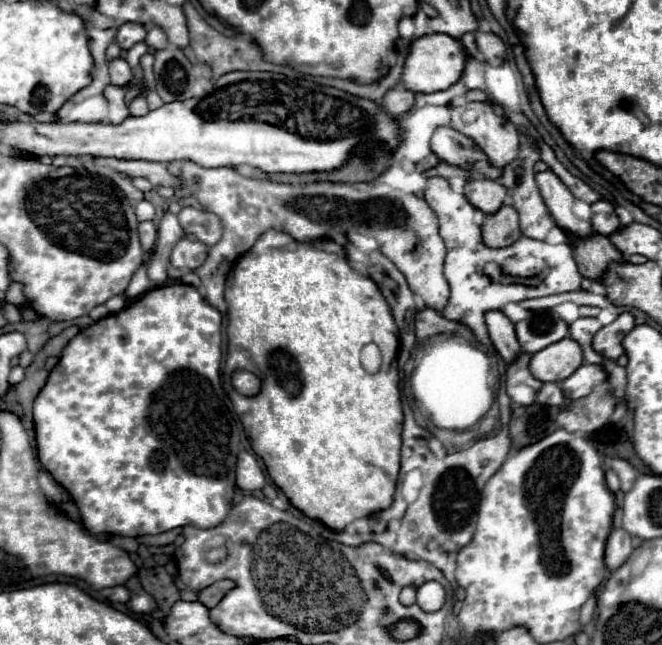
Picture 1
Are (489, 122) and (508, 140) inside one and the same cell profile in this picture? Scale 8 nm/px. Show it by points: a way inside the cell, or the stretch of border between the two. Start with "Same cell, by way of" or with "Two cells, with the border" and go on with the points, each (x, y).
Same cell, by way of (495, 135)

